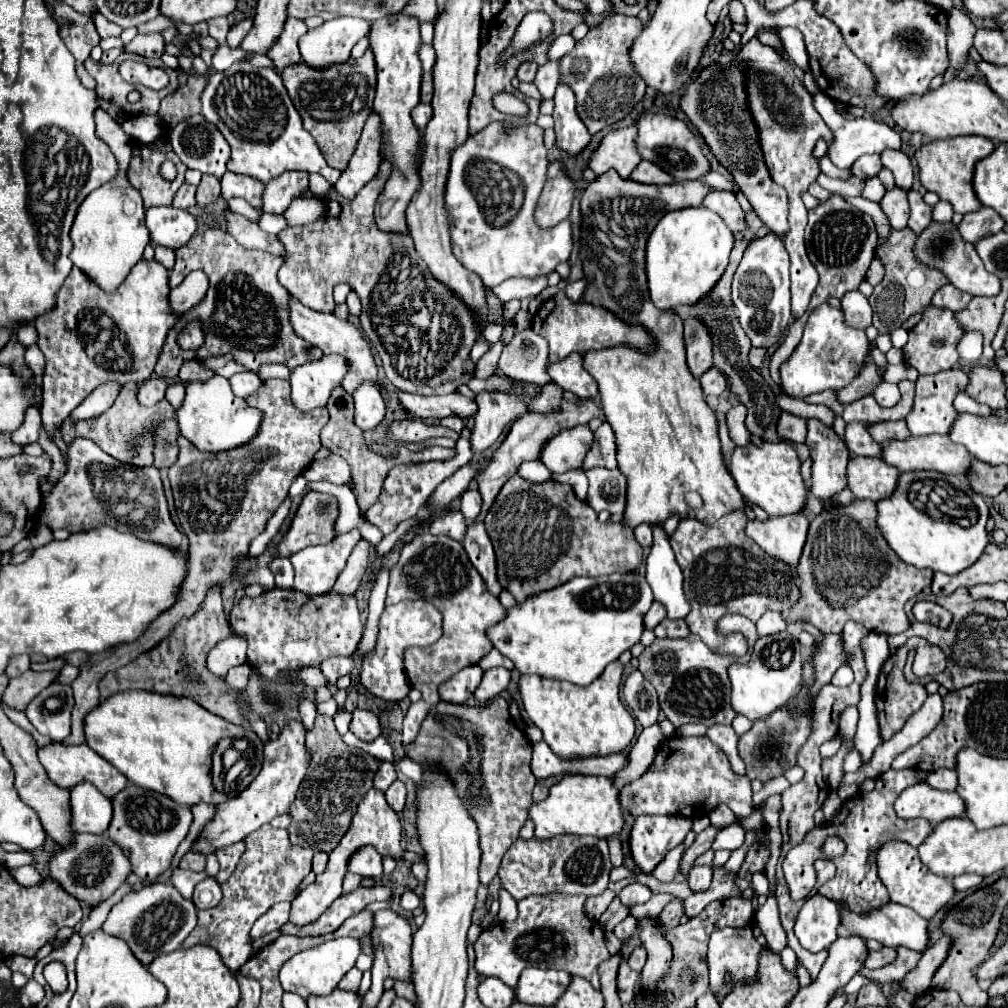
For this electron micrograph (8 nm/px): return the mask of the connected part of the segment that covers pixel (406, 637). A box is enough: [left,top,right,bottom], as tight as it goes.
[360,600,442,702]

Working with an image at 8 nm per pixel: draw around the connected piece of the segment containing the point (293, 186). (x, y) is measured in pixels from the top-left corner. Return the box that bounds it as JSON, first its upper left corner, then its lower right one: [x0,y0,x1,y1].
[262,170,308,214]

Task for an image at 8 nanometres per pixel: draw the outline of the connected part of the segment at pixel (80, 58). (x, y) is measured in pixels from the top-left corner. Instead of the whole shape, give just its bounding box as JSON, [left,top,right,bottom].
[56,2,100,90]

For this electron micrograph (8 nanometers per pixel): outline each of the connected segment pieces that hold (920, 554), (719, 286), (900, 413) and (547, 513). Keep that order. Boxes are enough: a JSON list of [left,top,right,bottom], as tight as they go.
[[876,470,988,574],[692,212,782,442],[842,380,914,424],[486,476,642,602]]

